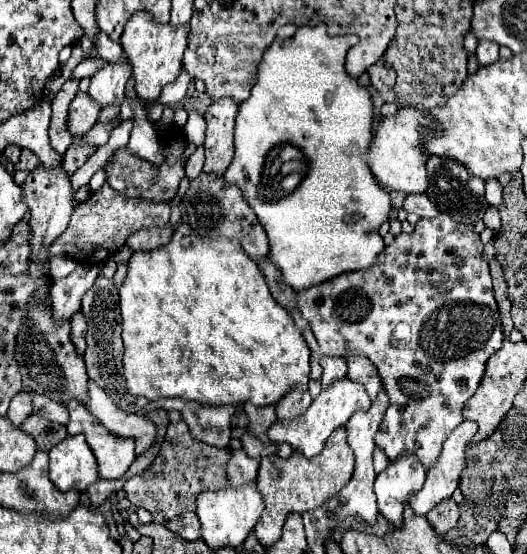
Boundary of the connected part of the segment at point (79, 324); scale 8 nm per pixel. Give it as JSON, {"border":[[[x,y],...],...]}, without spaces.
{"border":[[[76,313],[74,321],[70,321],[72,325],[72,331],[70,331],[70,337],[72,337],[72,345],[76,347],[76,353],[78,355],[84,355],[84,349],[86,349],[86,321],[84,321],[84,315],[82,313]]]}

